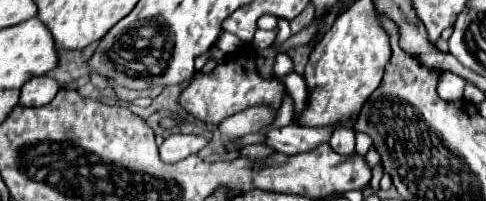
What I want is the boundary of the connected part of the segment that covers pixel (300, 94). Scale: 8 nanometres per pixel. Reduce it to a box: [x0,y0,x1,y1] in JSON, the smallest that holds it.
[278,72,308,114]

